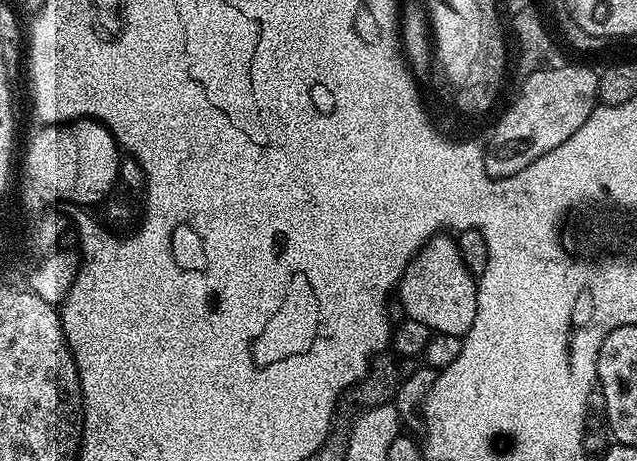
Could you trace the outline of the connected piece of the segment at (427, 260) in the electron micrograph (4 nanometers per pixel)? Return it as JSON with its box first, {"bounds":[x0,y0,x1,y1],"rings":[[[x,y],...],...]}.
{"bounds":[396,235,478,338],"rings":[[[439,235],[433,237],[408,263],[398,282],[396,297],[407,317],[424,323],[434,333],[463,338],[476,319],[478,281],[464,263],[457,240],[450,235]]]}

